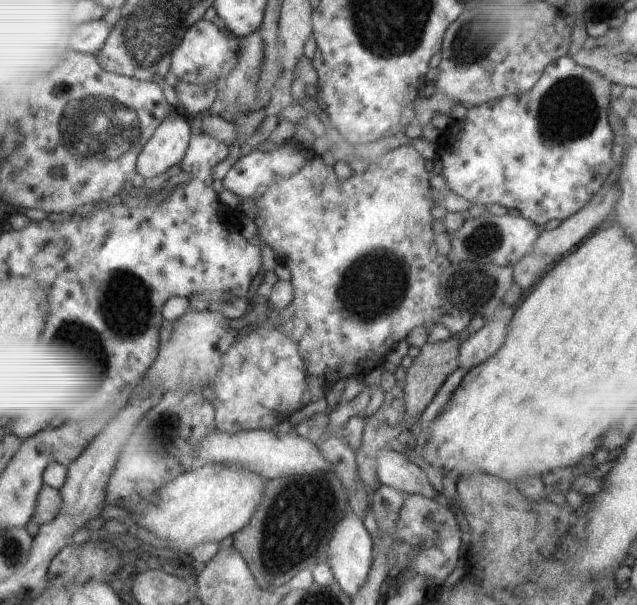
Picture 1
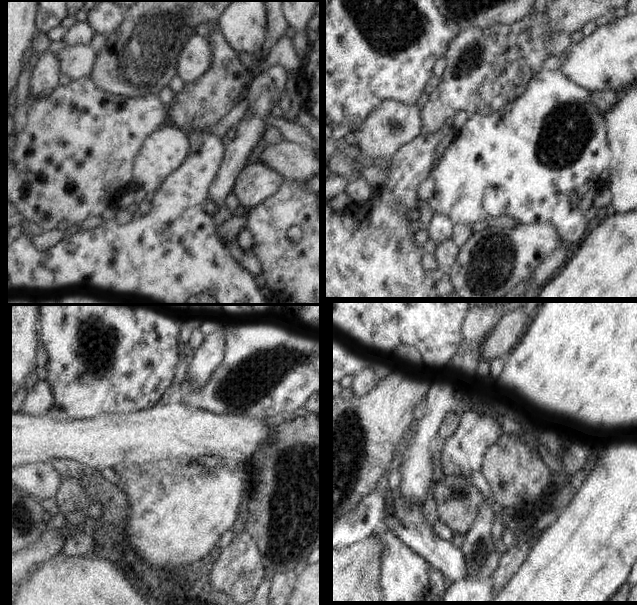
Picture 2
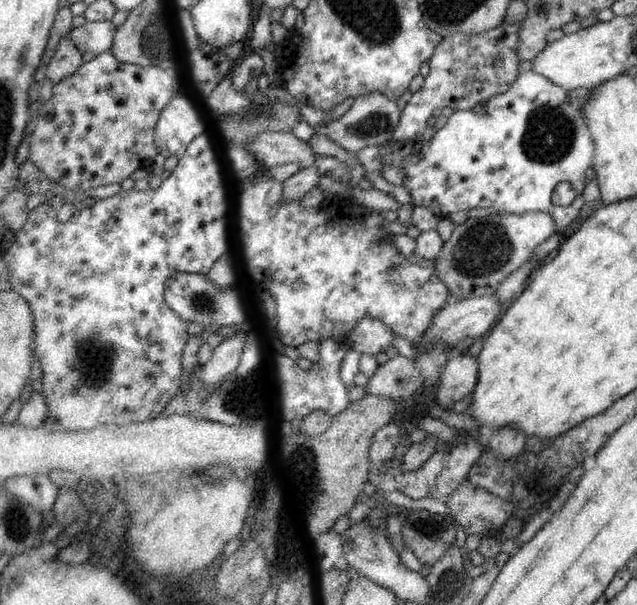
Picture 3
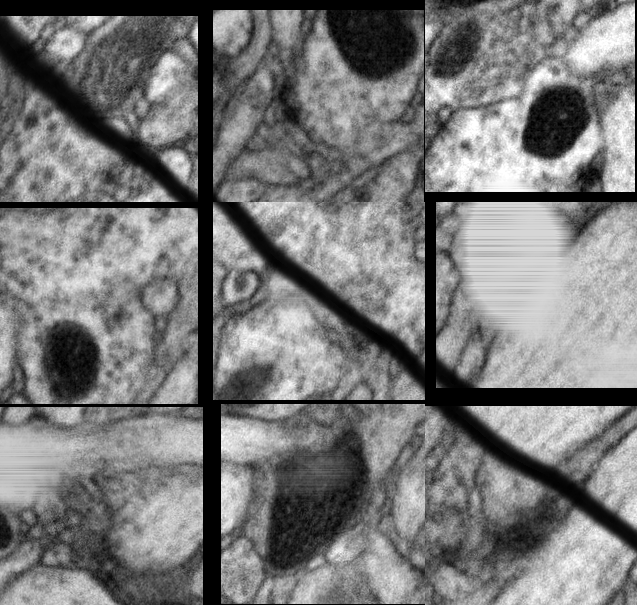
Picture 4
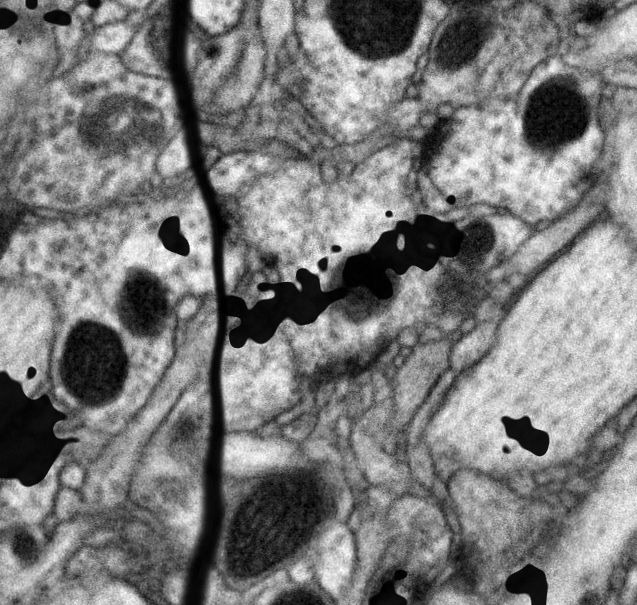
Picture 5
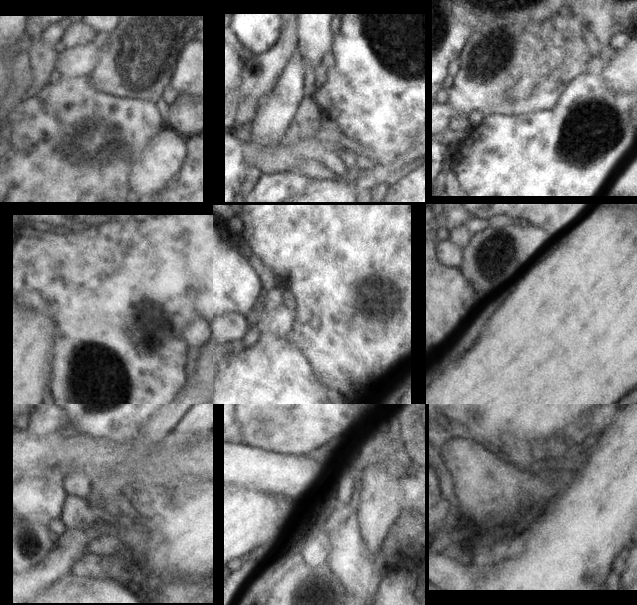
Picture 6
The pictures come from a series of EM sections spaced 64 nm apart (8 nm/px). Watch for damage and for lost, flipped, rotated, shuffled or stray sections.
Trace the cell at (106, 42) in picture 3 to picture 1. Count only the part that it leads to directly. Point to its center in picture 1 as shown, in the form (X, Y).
(89, 37)

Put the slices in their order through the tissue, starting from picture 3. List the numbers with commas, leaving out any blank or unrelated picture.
3, 2, 4, 6, 5, 1

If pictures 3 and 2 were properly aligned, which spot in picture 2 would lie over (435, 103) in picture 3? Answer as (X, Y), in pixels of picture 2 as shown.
(451, 105)

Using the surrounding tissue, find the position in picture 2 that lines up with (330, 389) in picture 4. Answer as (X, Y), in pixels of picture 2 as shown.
(337, 377)

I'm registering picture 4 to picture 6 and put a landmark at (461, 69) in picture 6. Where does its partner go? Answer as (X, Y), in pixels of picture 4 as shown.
(429, 65)

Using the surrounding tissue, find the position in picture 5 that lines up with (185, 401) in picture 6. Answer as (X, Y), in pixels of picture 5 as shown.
(174, 375)

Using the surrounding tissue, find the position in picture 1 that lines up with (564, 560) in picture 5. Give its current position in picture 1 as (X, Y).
(571, 560)

